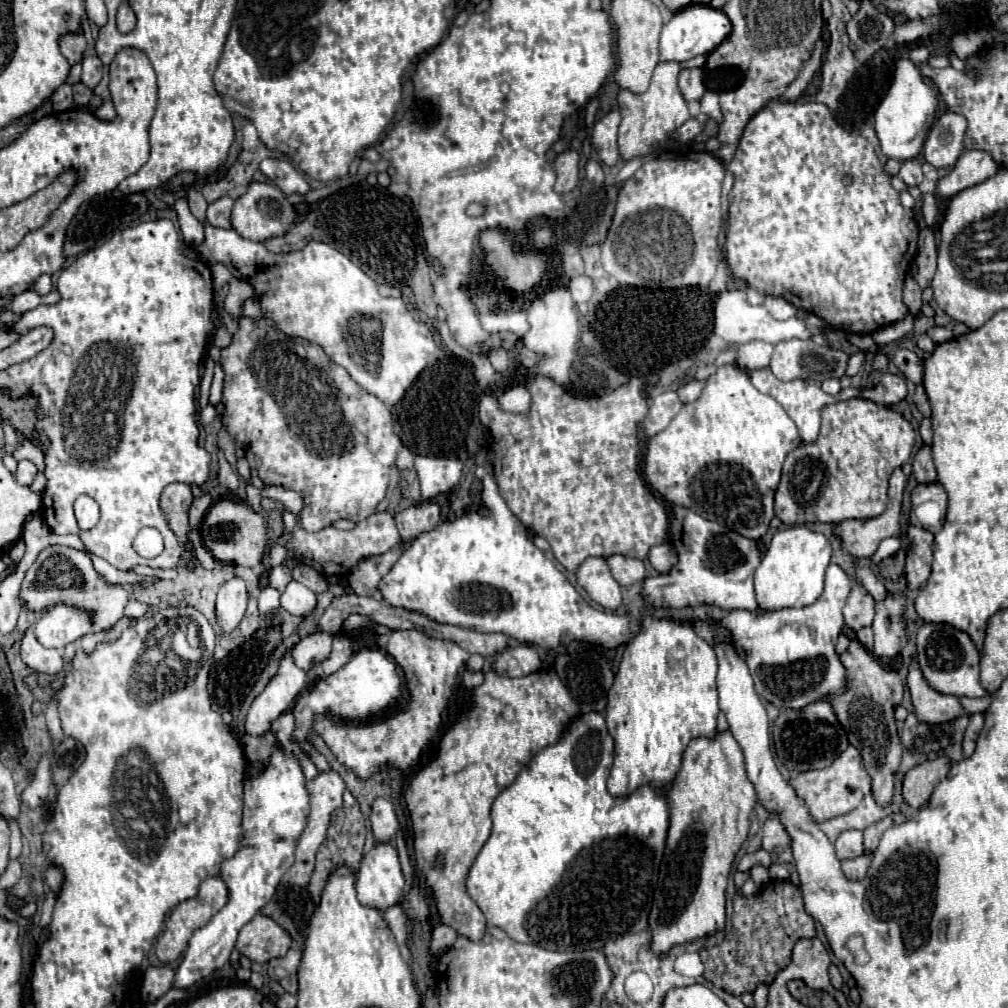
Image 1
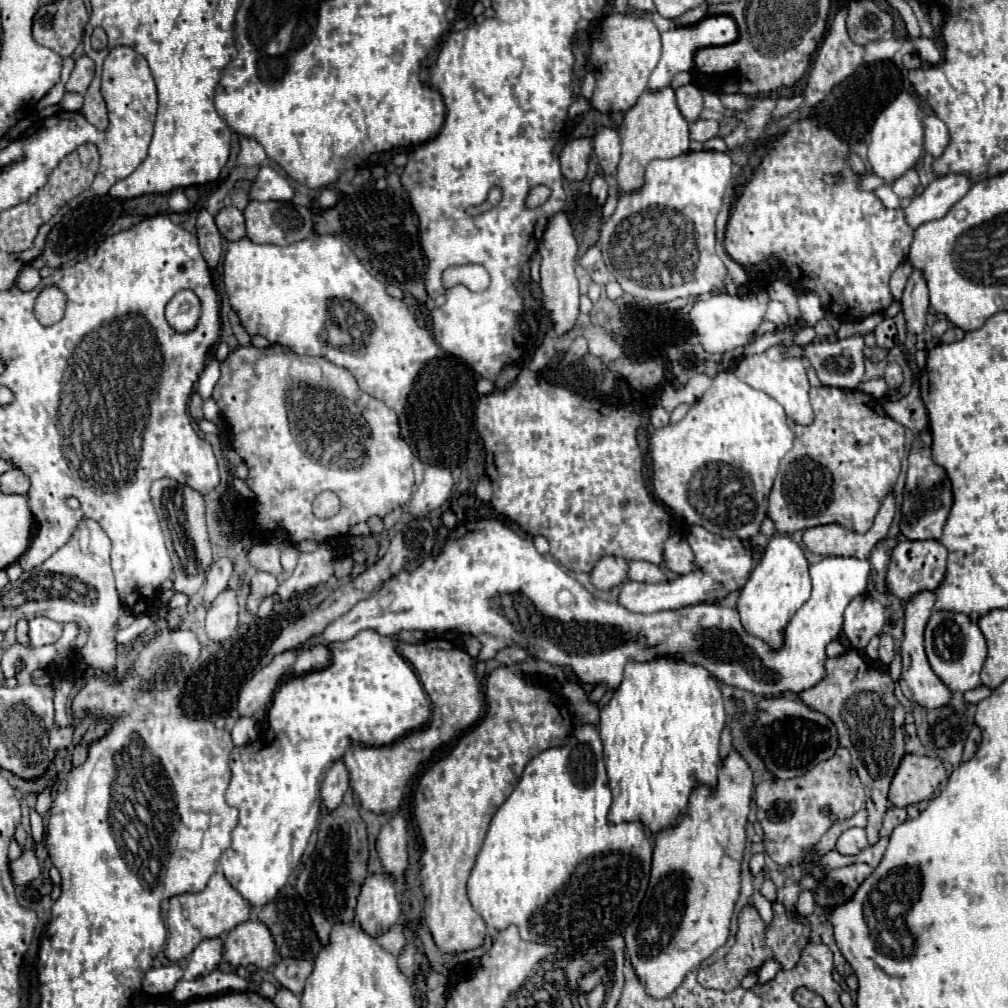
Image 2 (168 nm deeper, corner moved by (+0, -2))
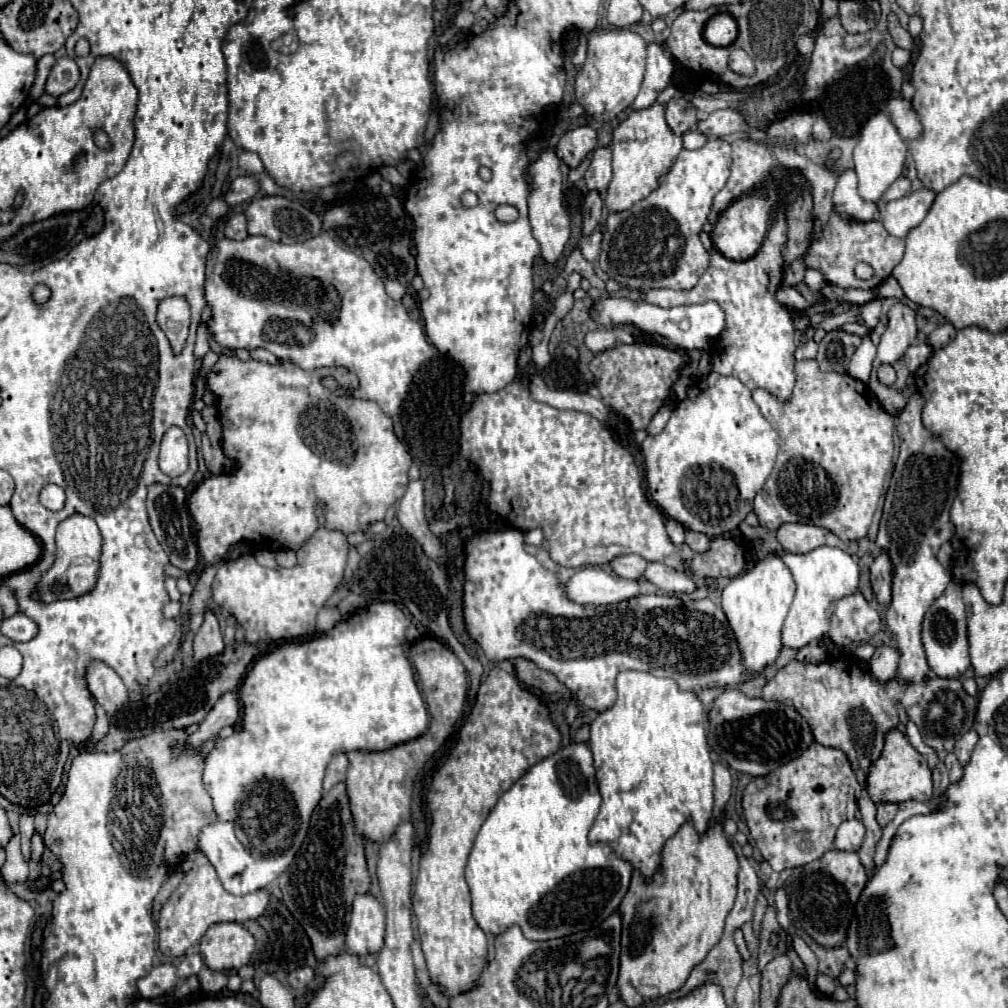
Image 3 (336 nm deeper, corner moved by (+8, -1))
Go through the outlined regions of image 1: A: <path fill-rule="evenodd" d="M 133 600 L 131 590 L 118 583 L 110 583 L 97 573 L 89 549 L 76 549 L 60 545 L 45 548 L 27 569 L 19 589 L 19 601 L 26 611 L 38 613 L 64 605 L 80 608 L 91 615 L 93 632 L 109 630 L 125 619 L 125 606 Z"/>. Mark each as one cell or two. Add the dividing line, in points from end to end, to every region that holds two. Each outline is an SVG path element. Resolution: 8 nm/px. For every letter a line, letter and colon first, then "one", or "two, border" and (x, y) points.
A: one

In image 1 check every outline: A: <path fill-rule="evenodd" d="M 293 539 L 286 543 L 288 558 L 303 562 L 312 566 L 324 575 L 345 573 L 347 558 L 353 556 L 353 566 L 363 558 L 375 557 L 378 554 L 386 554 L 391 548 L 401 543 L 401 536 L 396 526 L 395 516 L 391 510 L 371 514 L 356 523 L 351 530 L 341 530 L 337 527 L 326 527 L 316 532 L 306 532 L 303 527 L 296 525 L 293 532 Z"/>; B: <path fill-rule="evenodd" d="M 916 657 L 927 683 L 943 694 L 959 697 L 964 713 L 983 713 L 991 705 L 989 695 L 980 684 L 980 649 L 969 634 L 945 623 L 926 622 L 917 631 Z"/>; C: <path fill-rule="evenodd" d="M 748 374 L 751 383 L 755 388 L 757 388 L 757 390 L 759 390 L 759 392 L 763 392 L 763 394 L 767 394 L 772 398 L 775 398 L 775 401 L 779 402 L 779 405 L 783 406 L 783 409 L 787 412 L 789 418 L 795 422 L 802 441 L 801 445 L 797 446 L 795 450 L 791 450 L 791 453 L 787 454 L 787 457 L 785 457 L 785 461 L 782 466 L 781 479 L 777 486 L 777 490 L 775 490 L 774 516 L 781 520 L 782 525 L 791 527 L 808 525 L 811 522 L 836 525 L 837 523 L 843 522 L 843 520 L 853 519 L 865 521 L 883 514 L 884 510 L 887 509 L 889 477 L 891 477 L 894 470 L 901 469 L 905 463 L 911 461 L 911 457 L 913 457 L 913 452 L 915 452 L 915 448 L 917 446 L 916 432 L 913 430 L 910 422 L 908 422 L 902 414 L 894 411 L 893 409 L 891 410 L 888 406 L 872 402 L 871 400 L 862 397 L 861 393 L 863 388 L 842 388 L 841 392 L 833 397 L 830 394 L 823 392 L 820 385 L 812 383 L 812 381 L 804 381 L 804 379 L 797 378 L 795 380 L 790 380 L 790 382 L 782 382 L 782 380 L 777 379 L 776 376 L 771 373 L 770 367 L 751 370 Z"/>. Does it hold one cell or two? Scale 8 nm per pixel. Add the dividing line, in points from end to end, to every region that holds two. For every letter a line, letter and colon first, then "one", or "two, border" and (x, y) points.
A: one
B: two, border (987, 694), (974, 697), (961, 695), (959, 697)
C: two, border (860, 396), (827, 403), (820, 410), (819, 430), (816, 438), (810, 442), (802, 441)

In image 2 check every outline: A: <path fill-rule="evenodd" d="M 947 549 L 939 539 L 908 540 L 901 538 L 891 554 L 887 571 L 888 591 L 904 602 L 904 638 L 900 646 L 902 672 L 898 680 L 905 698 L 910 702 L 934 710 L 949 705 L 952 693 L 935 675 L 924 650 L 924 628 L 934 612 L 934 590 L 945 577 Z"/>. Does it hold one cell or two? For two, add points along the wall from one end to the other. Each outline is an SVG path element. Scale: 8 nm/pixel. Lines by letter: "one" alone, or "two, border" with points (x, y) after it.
A: two, border (933, 591), (919, 591), (904, 604)

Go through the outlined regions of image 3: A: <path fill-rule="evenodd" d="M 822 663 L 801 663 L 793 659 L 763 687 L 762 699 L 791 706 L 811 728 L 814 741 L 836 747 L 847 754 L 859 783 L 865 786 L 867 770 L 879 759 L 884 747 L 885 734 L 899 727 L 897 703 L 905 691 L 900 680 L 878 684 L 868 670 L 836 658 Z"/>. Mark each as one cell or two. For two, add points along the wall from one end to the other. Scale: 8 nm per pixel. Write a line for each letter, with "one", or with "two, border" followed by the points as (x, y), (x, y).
A: one

